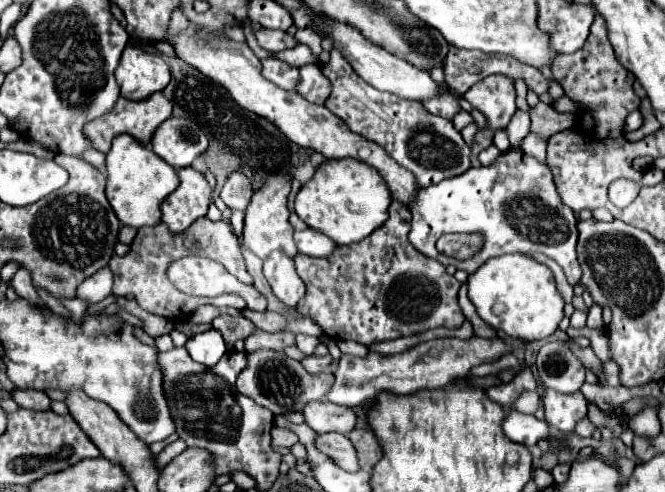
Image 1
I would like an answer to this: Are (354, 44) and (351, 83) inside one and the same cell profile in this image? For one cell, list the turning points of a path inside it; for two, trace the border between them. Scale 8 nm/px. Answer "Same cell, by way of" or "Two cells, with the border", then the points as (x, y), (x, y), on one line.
Two cells, with the border (334, 47), (340, 49), (344, 59), (373, 88), (379, 89), (381, 92), (393, 93), (402, 99), (418, 100), (421, 102)

